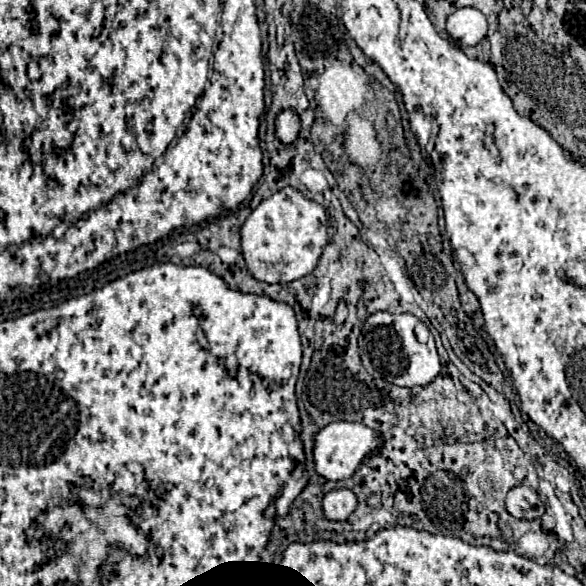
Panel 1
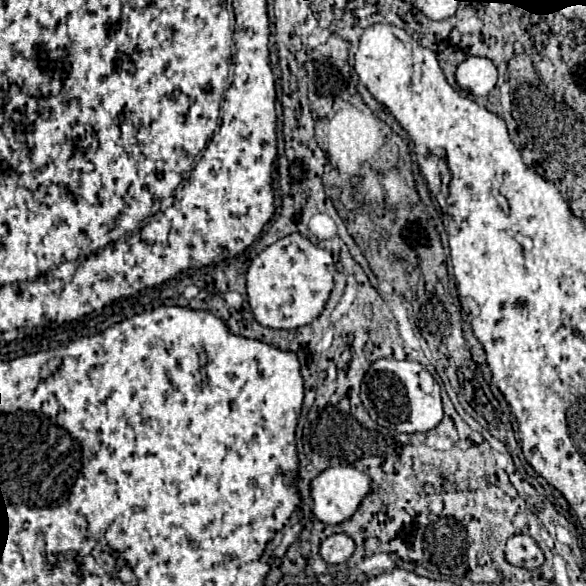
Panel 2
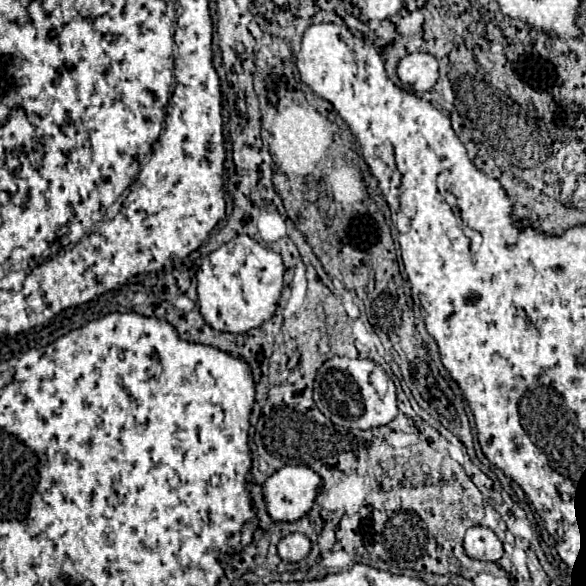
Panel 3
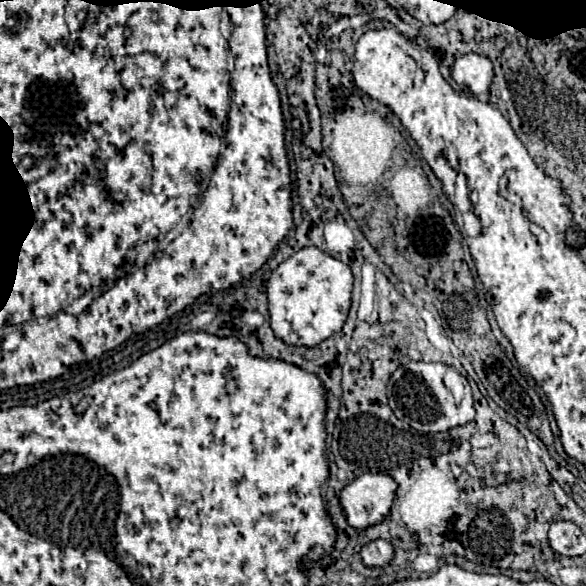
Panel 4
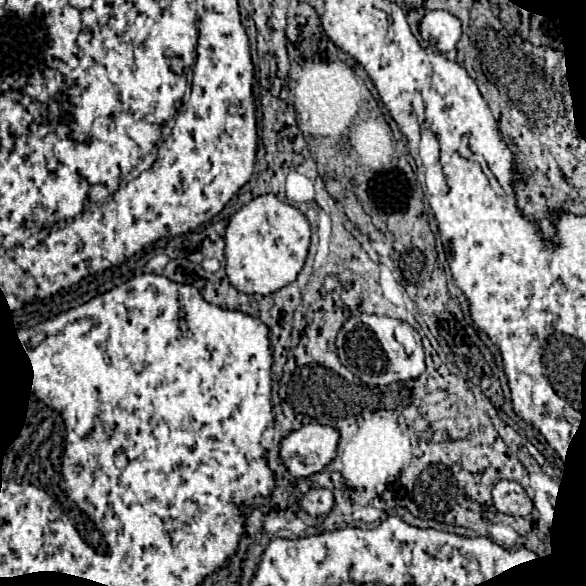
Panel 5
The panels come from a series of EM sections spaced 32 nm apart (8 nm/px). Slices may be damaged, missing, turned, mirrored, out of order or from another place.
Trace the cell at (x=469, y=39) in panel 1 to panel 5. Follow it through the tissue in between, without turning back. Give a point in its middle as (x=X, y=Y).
(x=442, y=28)

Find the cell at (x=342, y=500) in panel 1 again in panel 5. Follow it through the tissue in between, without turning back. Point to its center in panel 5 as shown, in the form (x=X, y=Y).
(x=318, y=503)

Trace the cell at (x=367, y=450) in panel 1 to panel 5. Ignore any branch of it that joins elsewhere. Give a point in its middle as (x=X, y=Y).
(x=308, y=451)

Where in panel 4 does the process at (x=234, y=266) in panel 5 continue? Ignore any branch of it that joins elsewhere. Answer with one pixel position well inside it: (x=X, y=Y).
(x=309, y=295)

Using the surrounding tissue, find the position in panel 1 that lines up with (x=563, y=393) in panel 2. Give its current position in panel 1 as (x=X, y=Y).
(x=559, y=342)

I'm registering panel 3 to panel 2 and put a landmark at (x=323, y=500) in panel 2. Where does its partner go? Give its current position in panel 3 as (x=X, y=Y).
(x=280, y=500)

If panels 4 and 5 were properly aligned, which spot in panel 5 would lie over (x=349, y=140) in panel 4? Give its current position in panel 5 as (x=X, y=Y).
(x=314, y=90)

